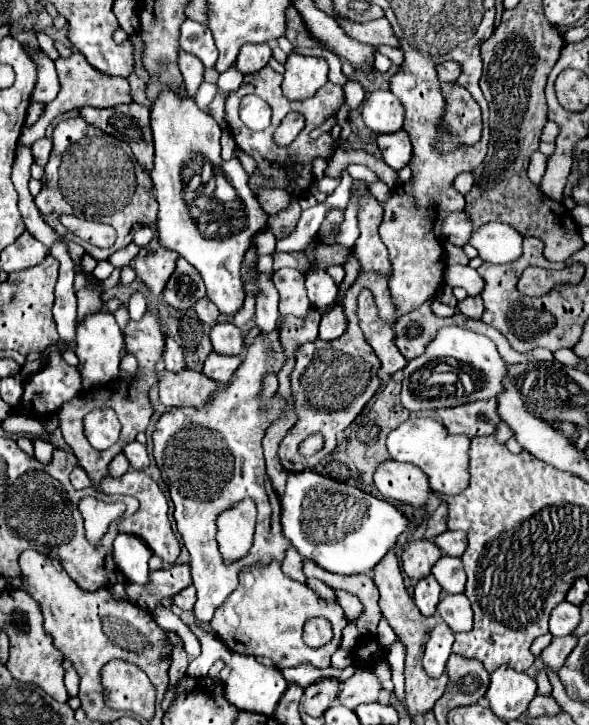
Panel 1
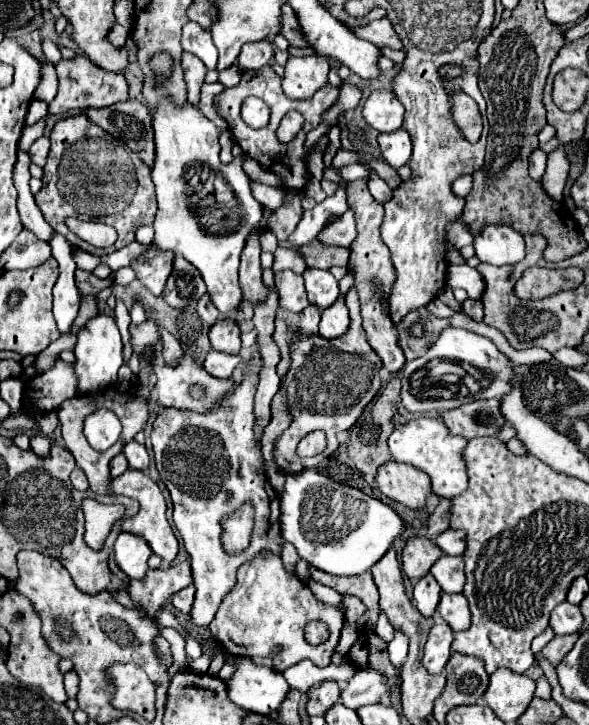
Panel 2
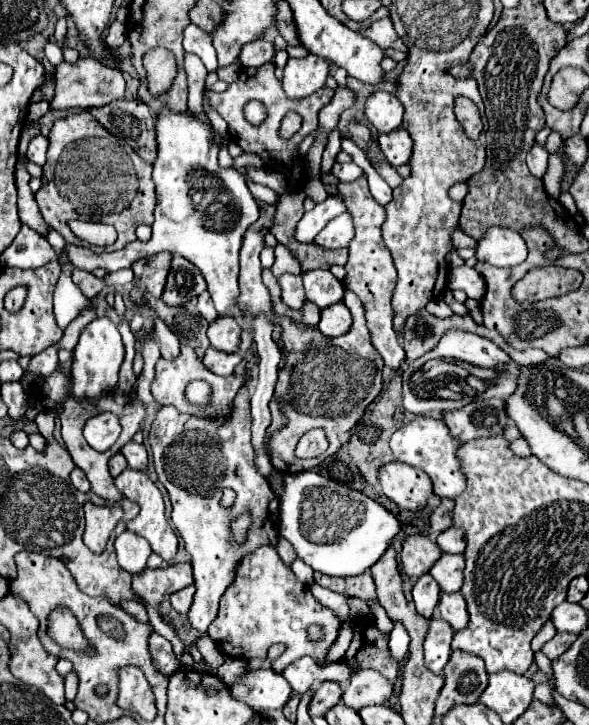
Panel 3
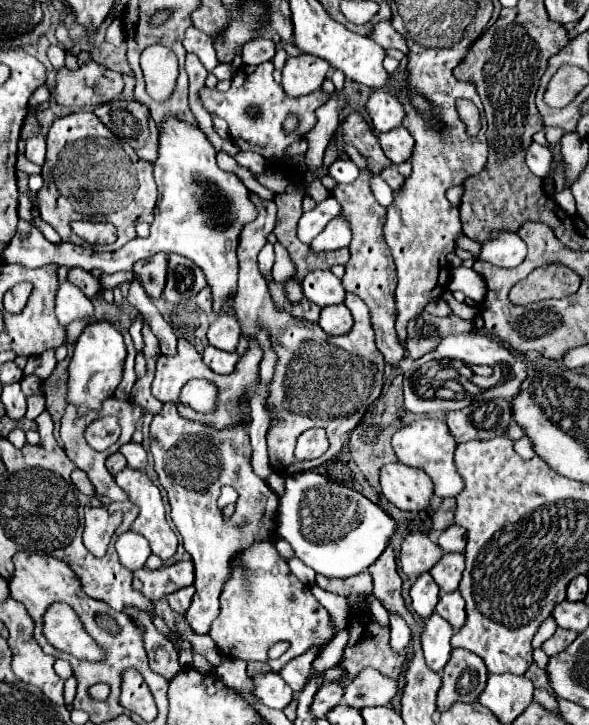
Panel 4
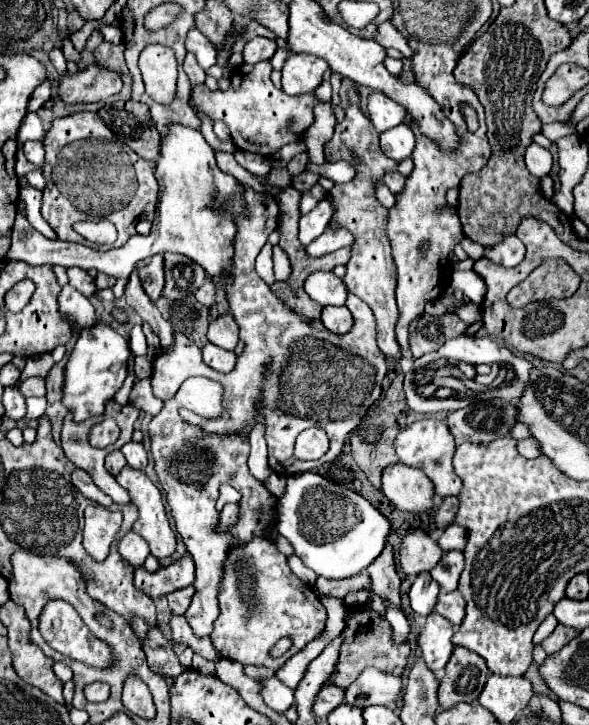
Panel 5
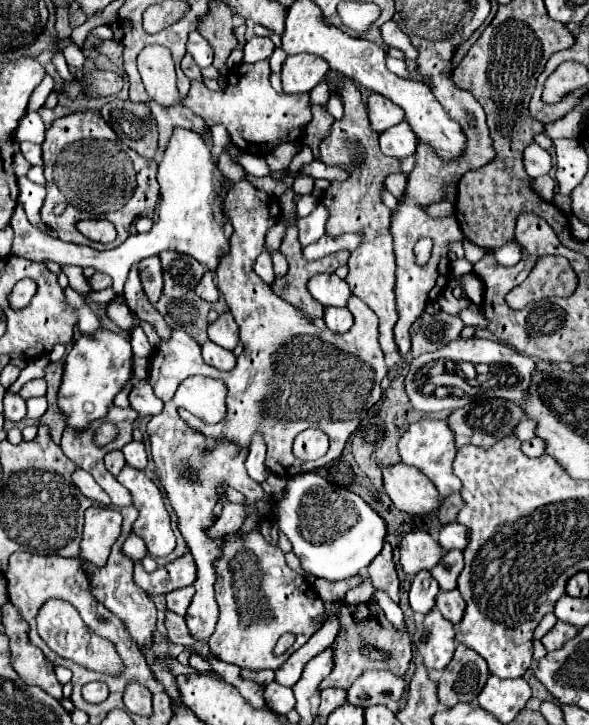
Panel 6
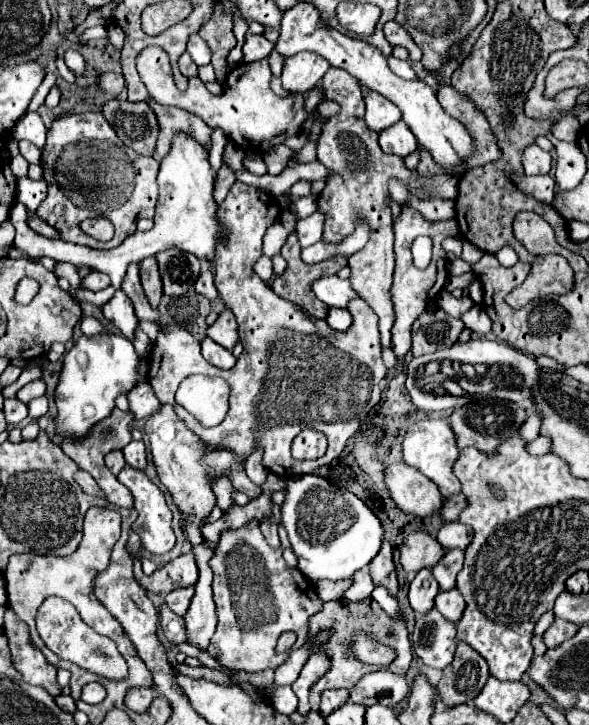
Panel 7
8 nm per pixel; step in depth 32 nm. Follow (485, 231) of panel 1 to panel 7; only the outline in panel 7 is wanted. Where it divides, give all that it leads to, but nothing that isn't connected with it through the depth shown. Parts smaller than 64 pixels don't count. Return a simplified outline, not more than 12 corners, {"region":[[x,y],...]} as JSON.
{"region":[[512,246],[500,248],[494,256],[502,266],[514,266],[518,254]]}

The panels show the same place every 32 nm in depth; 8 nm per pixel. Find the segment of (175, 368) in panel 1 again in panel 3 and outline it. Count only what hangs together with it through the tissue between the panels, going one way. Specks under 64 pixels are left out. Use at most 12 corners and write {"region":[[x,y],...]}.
{"region":[[154,318],[156,340],[164,360],[180,354],[180,340],[170,328]]}

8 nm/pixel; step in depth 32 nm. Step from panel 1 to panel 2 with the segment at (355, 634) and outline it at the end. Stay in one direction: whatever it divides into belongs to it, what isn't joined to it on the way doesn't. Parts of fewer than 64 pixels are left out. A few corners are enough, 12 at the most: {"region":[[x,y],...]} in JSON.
{"region":[[346,622],[336,652],[348,652],[358,638],[357,624]]}

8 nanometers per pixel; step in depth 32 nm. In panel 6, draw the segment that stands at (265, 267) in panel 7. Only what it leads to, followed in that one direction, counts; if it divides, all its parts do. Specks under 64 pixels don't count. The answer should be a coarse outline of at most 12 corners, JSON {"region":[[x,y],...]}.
{"region":[[265,250],[258,256],[254,271],[264,279],[274,277],[271,255]]}

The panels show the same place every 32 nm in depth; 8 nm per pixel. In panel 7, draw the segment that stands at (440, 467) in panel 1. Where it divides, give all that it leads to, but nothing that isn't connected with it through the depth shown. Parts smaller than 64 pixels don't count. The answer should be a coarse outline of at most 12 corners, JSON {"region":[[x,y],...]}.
{"region":[[420,420],[402,440],[408,466],[444,498],[460,492],[456,436],[446,420]]}

